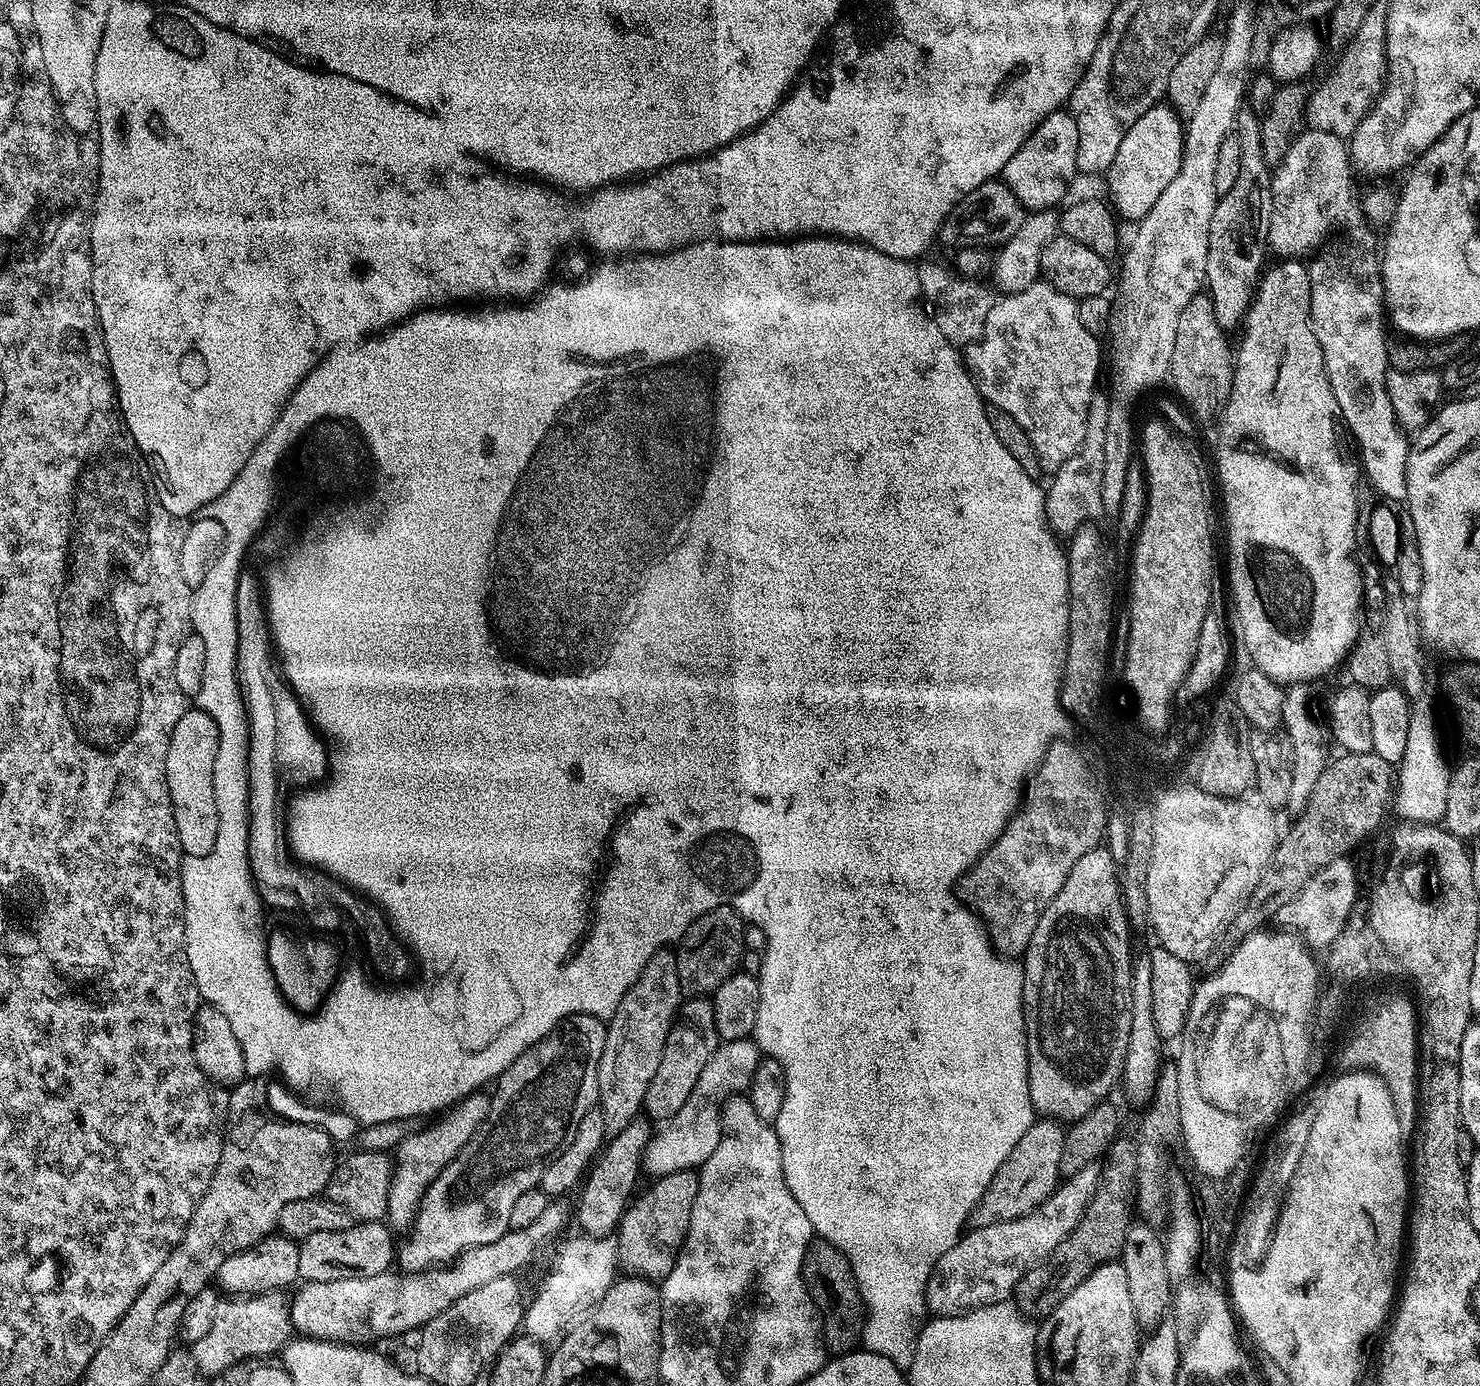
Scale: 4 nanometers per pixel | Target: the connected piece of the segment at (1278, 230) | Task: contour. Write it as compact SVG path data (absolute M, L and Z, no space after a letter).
M1313 128L1305 129L1297 136L1272 175L1272 214L1268 228L1269 247L1272 250L1275 249L1284 258L1304 258L1311 250L1317 251L1338 226L1350 229L1359 228L1365 223L1363 207L1354 206L1350 168L1350 152L1343 137Z

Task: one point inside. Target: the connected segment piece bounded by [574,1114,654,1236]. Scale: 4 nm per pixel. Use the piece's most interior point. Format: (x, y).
(606, 1192)

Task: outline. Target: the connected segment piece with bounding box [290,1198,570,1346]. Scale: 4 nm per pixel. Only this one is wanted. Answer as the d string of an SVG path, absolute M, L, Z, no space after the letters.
M560 1198L555 1202L549 1202L546 1211L531 1226L526 1226L526 1230L509 1230L506 1234L502 1234L502 1238L498 1238L494 1242L486 1242L486 1246L478 1246L464 1252L452 1266L454 1267L452 1273L442 1277L437 1284L434 1279L424 1277L427 1276L424 1274L415 1275L418 1276L416 1278L385 1274L370 1278L346 1278L338 1282L301 1283L295 1289L295 1292L297 1291L296 1298L294 1296L290 1302L292 1327L297 1333L314 1340L334 1340L341 1344L359 1344L361 1346L367 1345L371 1341L368 1339L375 1332L382 1336L396 1336L399 1332L410 1331L411 1328L420 1330L428 1320L446 1310L456 1299L462 1298L466 1293L477 1290L486 1282L494 1282L498 1278L512 1278L520 1274L516 1272L522 1271L539 1254L540 1248L546 1247L552 1239L555 1241L561 1235L559 1232L567 1226L568 1220L570 1224L570 1204L567 1199Z

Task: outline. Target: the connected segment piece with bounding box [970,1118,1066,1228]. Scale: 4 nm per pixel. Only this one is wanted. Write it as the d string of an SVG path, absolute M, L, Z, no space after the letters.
M1056 1118L1033 1119L1030 1130L1018 1138L1018 1146L1010 1150L1010 1158L1002 1164L994 1176L986 1194L972 1211L972 1228L994 1226L994 1222L1010 1222L1039 1210L1042 1202L1050 1198L1062 1180L1062 1150L1066 1128Z

